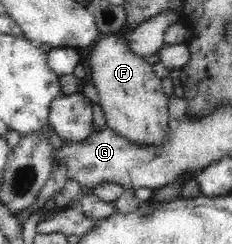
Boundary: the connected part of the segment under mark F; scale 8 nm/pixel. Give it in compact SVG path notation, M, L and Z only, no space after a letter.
M104 34L96 41L89 53L89 70L92 84L98 91L100 106L106 117L108 127L122 139L128 139L134 145L164 145L167 142L169 123L169 97L162 92L161 78L156 76L145 57L134 54L127 45L125 34Z

